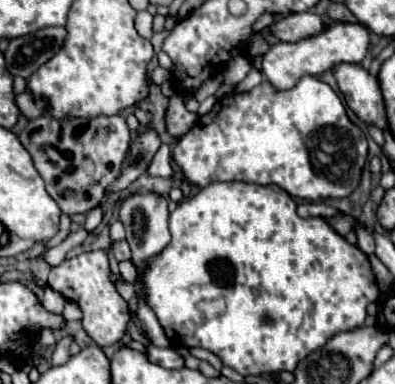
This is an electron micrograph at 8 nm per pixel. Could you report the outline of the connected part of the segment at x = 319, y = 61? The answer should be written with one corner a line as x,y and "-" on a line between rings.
331,20
315,36
309,36
309,38
293,42
293,44
291,42
277,42
275,46
271,46
269,52
263,56
261,70
277,90
287,90
287,88
293,88
301,76
307,76
307,74
317,76
325,70
331,70
339,62
359,64
365,58
367,48
369,48
369,30
365,24

